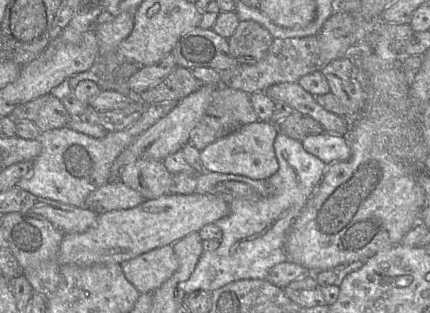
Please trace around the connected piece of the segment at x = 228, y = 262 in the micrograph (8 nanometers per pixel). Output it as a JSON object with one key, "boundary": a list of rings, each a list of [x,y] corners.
{"boundary":[[[281,132],[275,138],[274,149],[279,168],[267,179],[271,186],[269,196],[246,200],[230,194],[219,194],[215,191],[219,182],[233,179],[243,182],[244,178],[251,178],[209,171],[197,174],[195,192],[219,195],[228,204],[230,213],[214,222],[223,232],[220,246],[215,251],[203,251],[194,272],[184,283],[186,294],[199,290],[213,292],[243,279],[266,279],[272,267],[287,260],[285,244],[289,230],[313,195],[328,165],[305,151],[300,141]]]}

